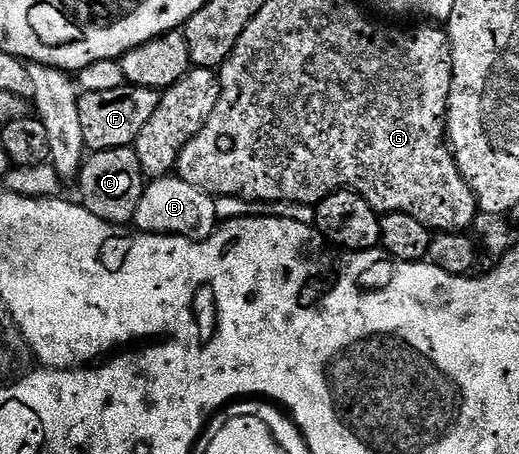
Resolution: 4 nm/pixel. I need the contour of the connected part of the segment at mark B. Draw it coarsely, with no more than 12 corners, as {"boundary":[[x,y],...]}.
{"boundary":[[177,176],[145,183],[133,225],[201,242],[216,201]]}

